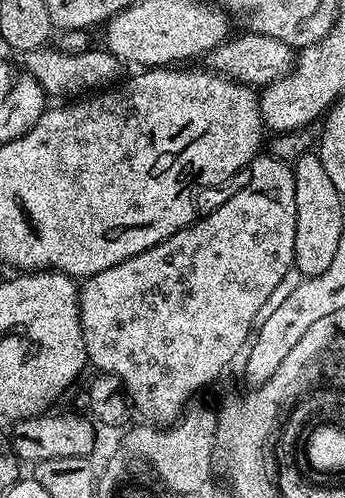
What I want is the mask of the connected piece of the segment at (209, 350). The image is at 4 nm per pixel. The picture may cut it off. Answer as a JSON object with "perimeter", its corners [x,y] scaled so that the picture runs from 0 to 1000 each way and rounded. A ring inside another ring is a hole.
{"perimeter":[[[745,311],[725,333],[730,357],[687,384],[675,396],[661,396],[617,428],[583,434],[536,460],[519,460],[470,488],[342,528],[330,536],[307,536],[307,544],[284,544],[284,552],[241,558],[232,582],[232,647],[243,695],[255,707],[258,727],[281,733],[287,747],[328,749],[351,763],[359,787],[374,807],[388,815],[391,827],[406,827],[420,847],[484,857],[519,845],[539,827],[545,803],[577,781],[591,781],[684,715],[699,715],[701,703],[722,691],[736,669],[739,633],[748,620],[771,608],[794,576],[817,564],[829,544],[852,536],[852,464],[858,462],[858,410],[852,408],[852,351],[849,333],[832,323],[786,311]]]}

